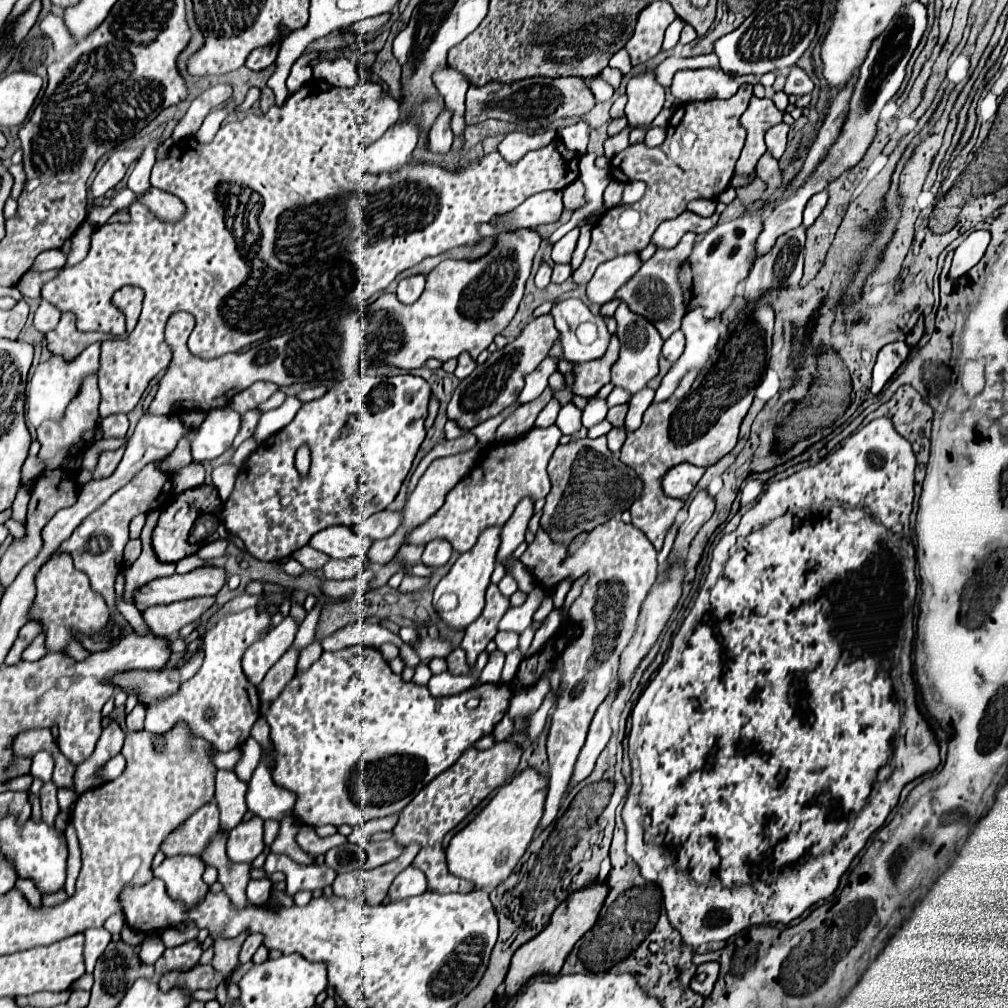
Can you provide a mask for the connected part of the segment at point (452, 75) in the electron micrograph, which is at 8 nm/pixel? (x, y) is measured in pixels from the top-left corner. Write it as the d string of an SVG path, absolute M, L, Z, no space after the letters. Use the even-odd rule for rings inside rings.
M447 66L447 68L435 70L433 84L435 84L437 92L445 98L445 104L451 106L451 110L453 110L453 122L451 122L453 134L463 134L463 130L465 130L465 120L463 120L465 92L469 88L469 80L459 70L453 70Z

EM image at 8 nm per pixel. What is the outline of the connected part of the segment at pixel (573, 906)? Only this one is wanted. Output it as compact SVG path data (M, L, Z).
M595 880L595 882L589 882L587 886L583 886L581 890L569 894L557 908L555 912L551 914L551 920L549 924L529 942L525 942L511 958L511 968L509 968L509 974L505 978L505 996L515 996L521 986L535 974L557 974L567 958L567 954L573 950L575 942L595 924L597 916L599 916L599 910L605 902L609 894L609 886L607 882L601 882L601 880Z

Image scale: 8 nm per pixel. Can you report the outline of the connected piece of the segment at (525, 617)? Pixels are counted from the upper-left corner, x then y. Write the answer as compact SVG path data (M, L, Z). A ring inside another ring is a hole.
M533 588L533 592L527 596L527 602L523 606L507 610L507 614L499 620L499 630L513 630L521 634L533 622L533 614L541 602L543 602L543 594L539 594L539 590Z

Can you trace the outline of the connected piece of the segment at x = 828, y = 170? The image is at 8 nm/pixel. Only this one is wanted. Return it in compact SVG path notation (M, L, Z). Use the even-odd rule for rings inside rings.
M913 2L911 6L907 6L907 10L903 10L903 14L899 14L899 18L895 18L895 22L891 22L891 26L873 42L863 66L859 68L859 78L855 82L851 100L849 100L849 108L847 108L847 116L845 122L841 126L841 134L839 138L831 144L829 152L821 158L821 162L817 164L817 168L813 170L813 174L791 194L785 198L785 202L781 202L773 214L767 218L763 232L767 232L767 238L759 238L757 242L757 256L765 254L767 250L771 250L771 246L775 244L775 238L779 234L785 234L787 230L793 230L793 226L801 224L801 216L803 216L803 208L807 204L807 200L811 196L815 196L817 192L825 190L833 180L837 180L843 172L851 170L853 166L857 166L861 162L861 158L865 156L867 148L871 146L875 134L877 134L877 122L879 122L879 114L883 110L883 106L897 94L897 90L901 88L903 80L905 80L905 68L907 62L911 58L911 54L915 52L915 48L919 46L923 34L927 28L927 10L921 2Z

